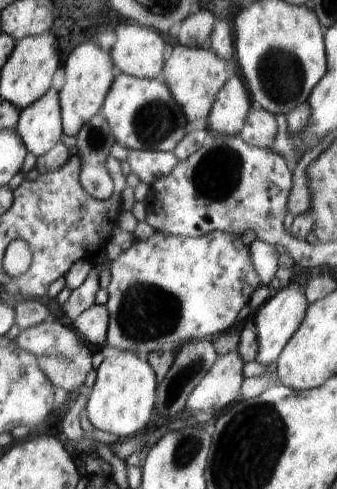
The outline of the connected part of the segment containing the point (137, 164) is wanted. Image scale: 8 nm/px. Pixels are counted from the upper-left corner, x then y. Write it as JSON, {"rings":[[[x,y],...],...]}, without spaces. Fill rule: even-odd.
{"rings":[[[131,150],[128,162],[139,179],[150,185],[160,177],[171,173],[172,169],[179,165],[179,158],[173,151]]]}

